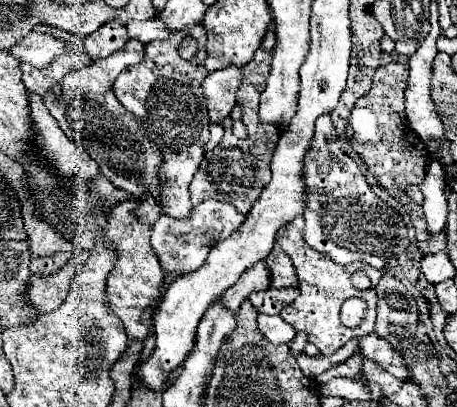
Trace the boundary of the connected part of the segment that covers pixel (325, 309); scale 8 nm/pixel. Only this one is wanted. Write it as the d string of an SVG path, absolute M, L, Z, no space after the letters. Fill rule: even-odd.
M298 216L294 220L283 226L276 235L276 243L284 249L284 253L292 259L292 265L296 269L296 277L298 277L298 291L300 295L296 297L296 301L292 305L288 305L280 317L290 323L296 331L302 331L308 335L308 341L314 343L322 355L330 355L336 349L340 349L346 341L354 339L354 337L362 337L374 331L374 321L376 321L376 291L368 289L368 291L360 291L352 285L350 275L354 271L366 271L372 285L378 285L378 281L382 279L382 275L388 273L388 269L374 269L366 263L356 263L356 265L336 265L330 257L324 257L322 253L316 253L314 249L310 249L303 239L304 217ZM350 297L358 297L366 303L366 315L360 327L356 329L348 329L340 323L340 307L346 299Z

